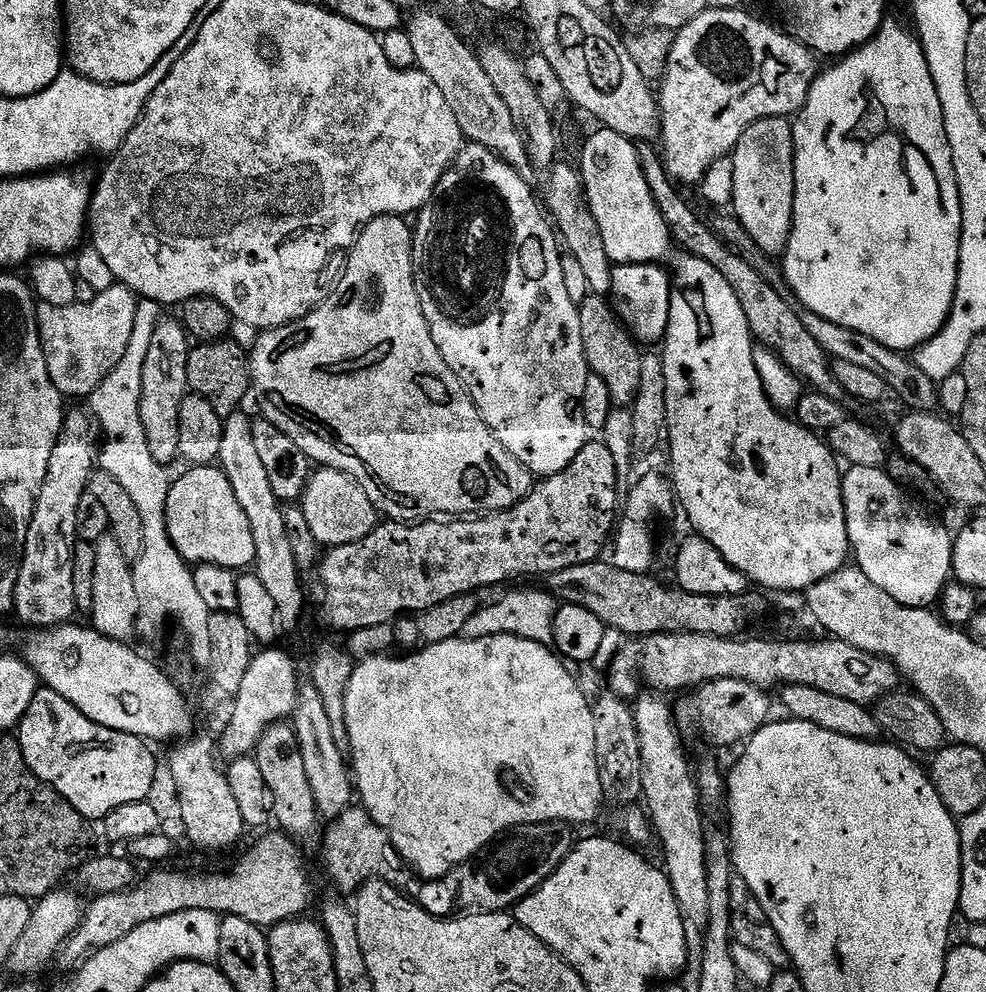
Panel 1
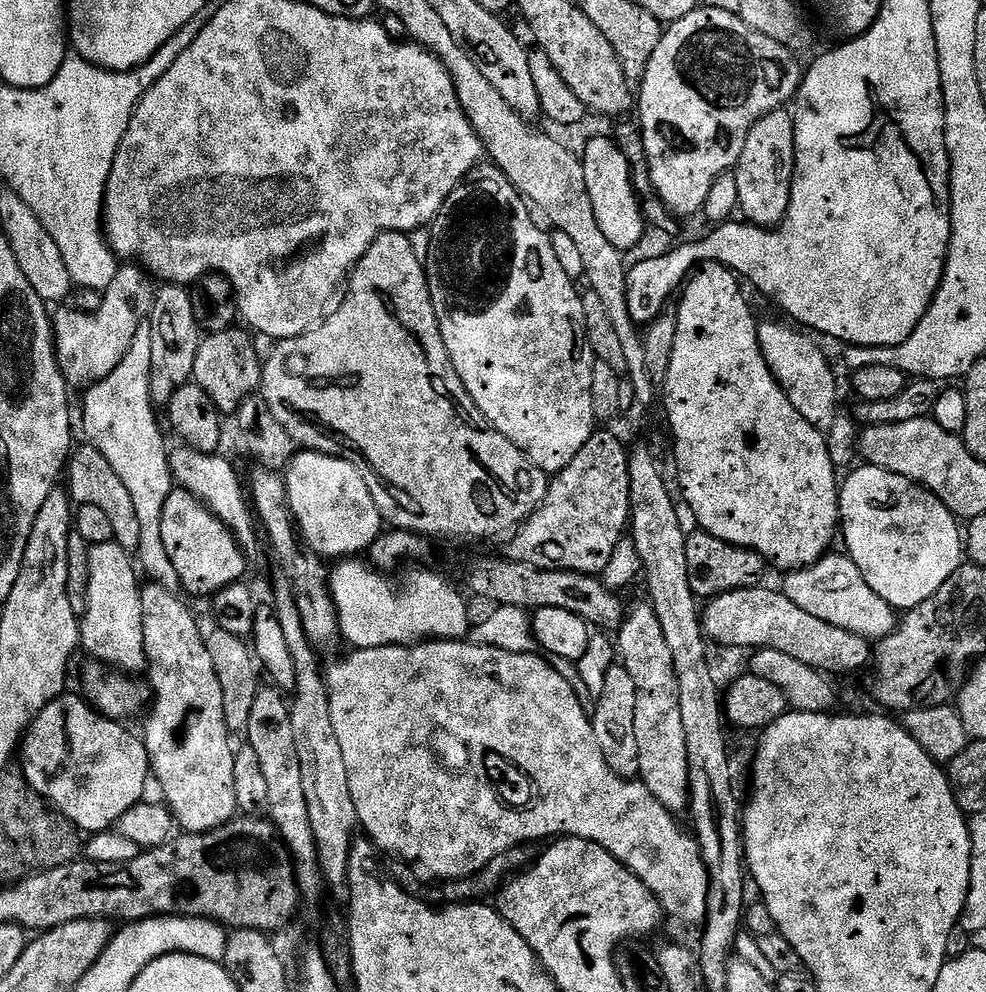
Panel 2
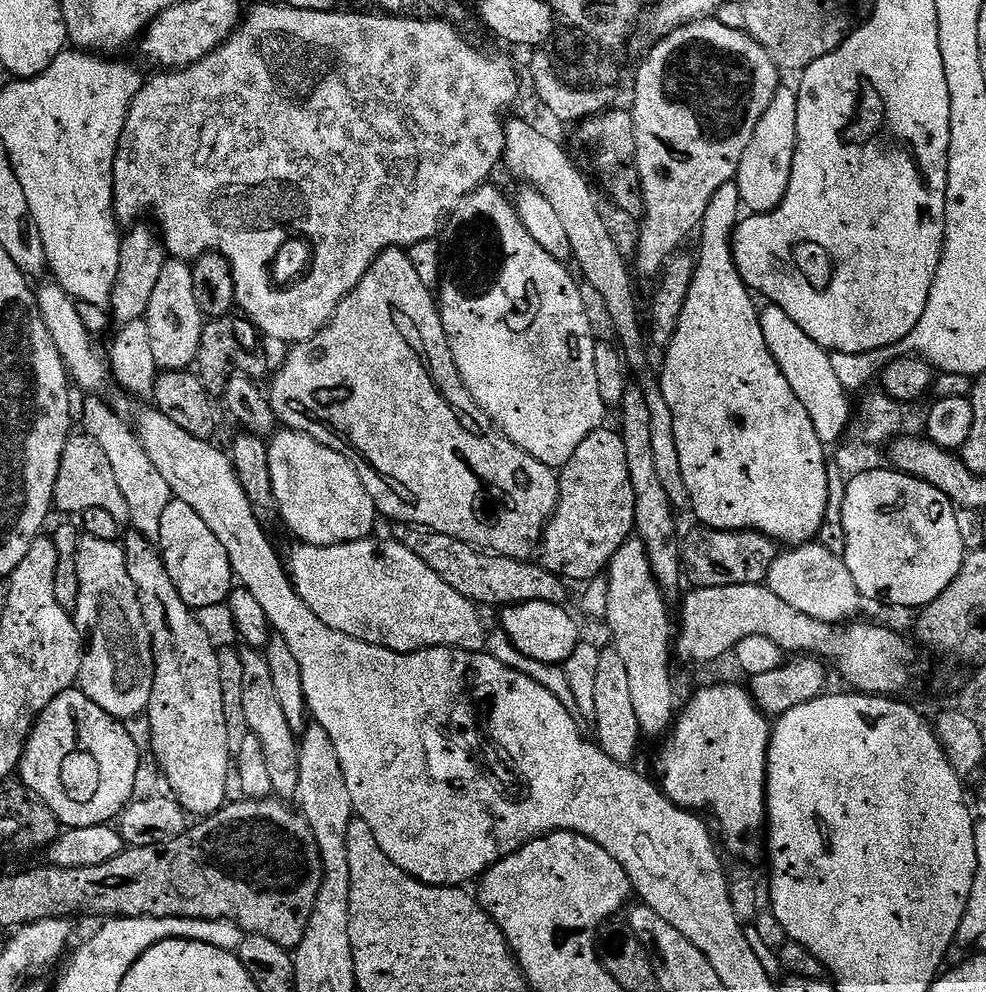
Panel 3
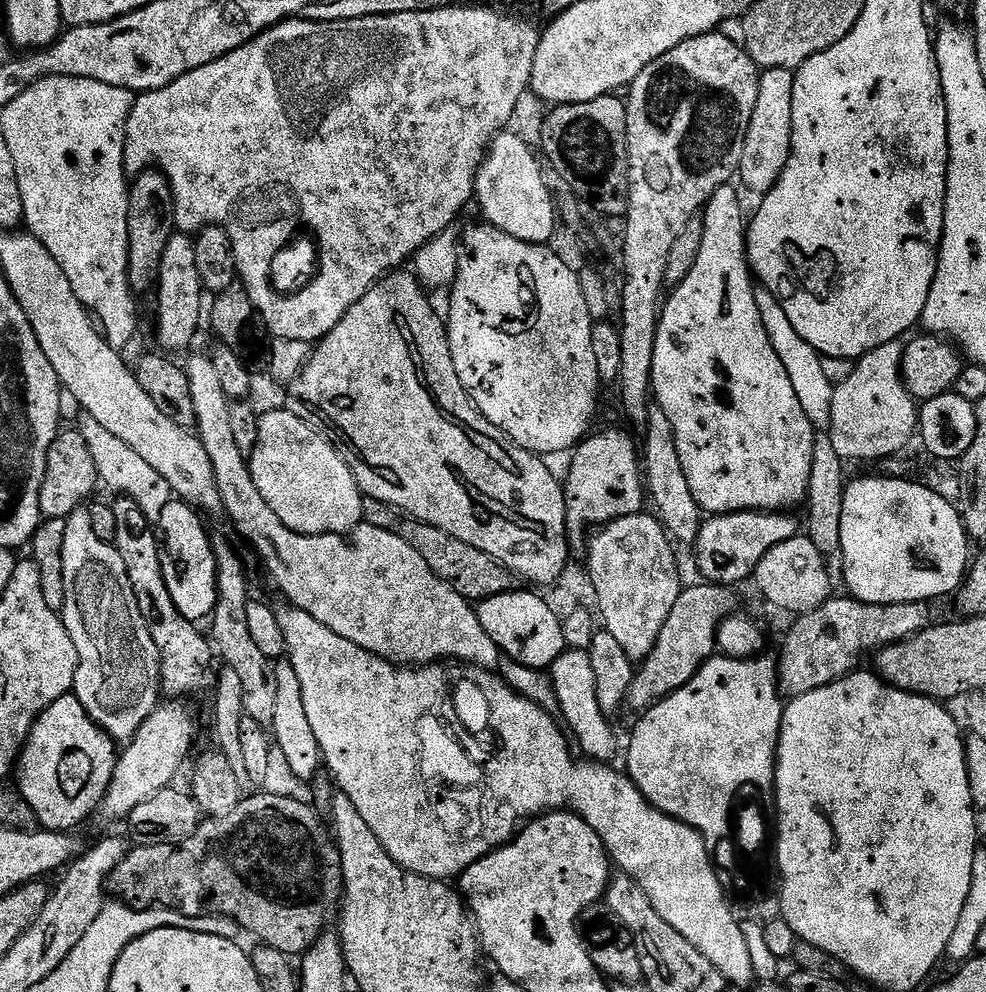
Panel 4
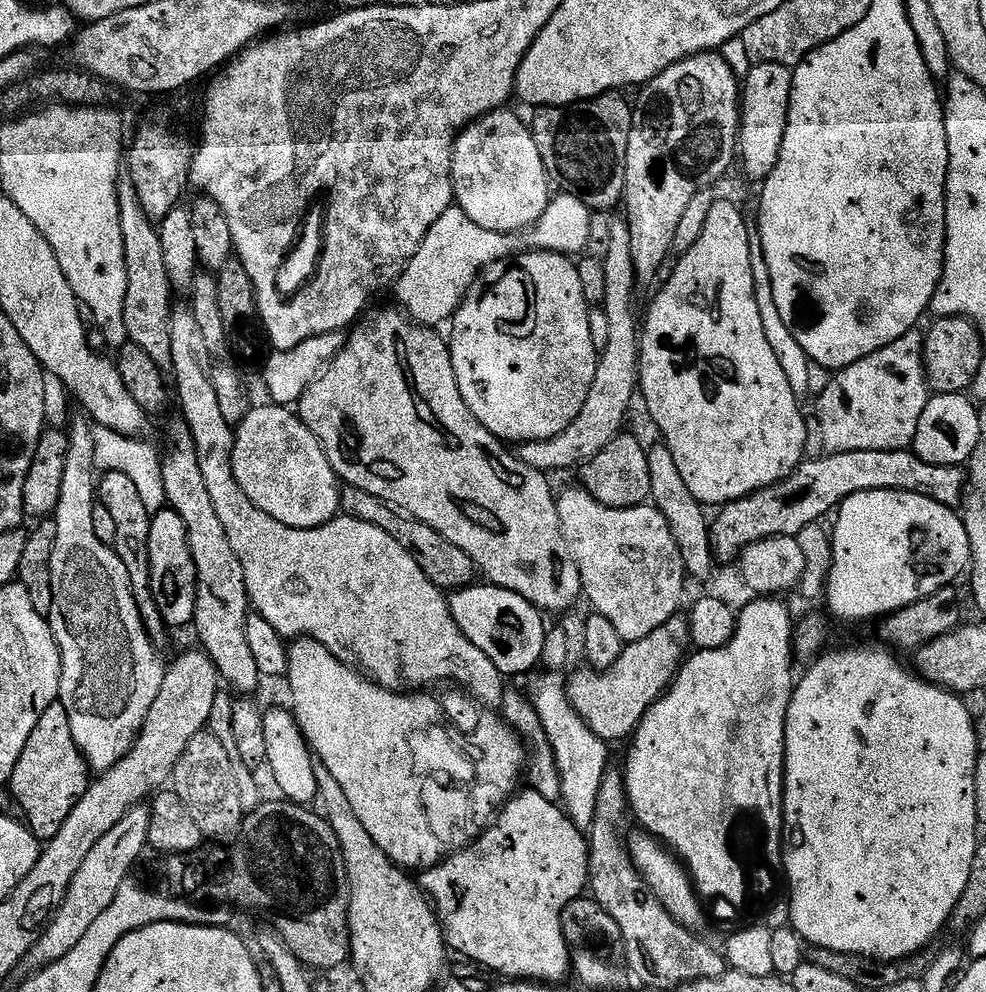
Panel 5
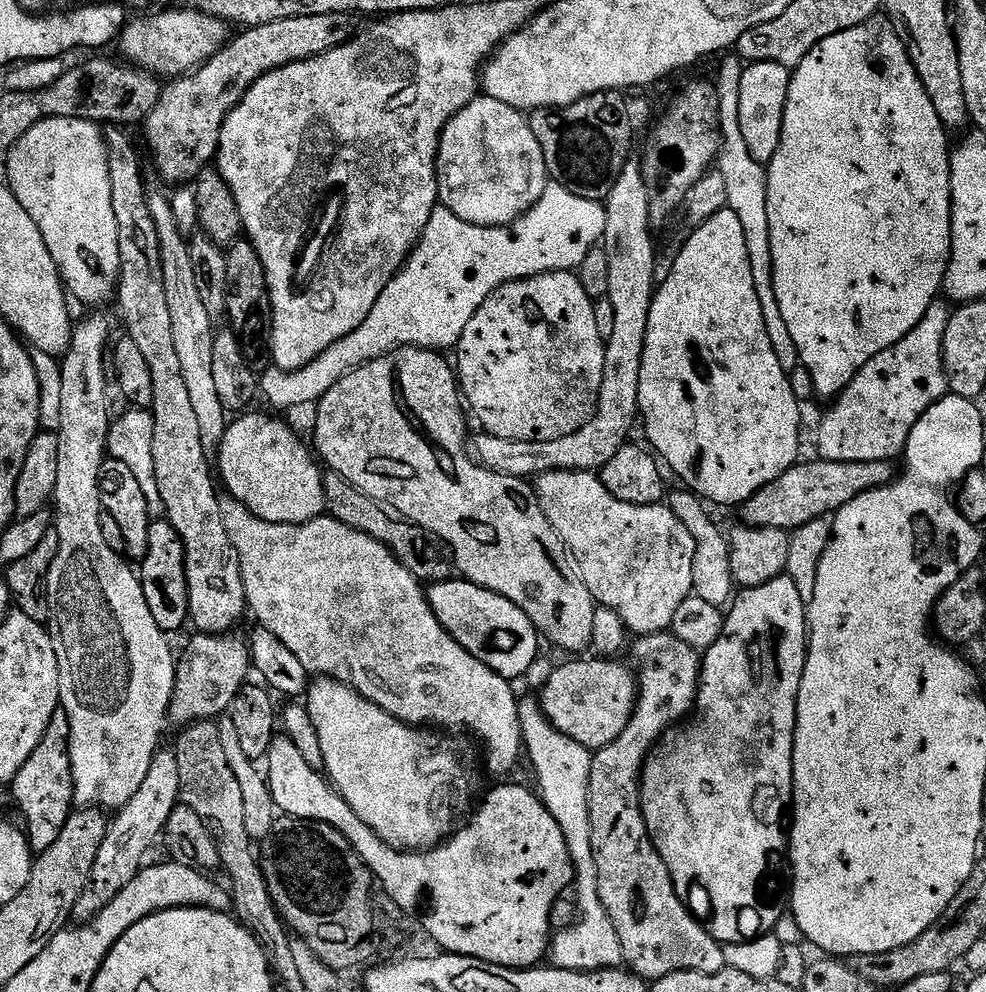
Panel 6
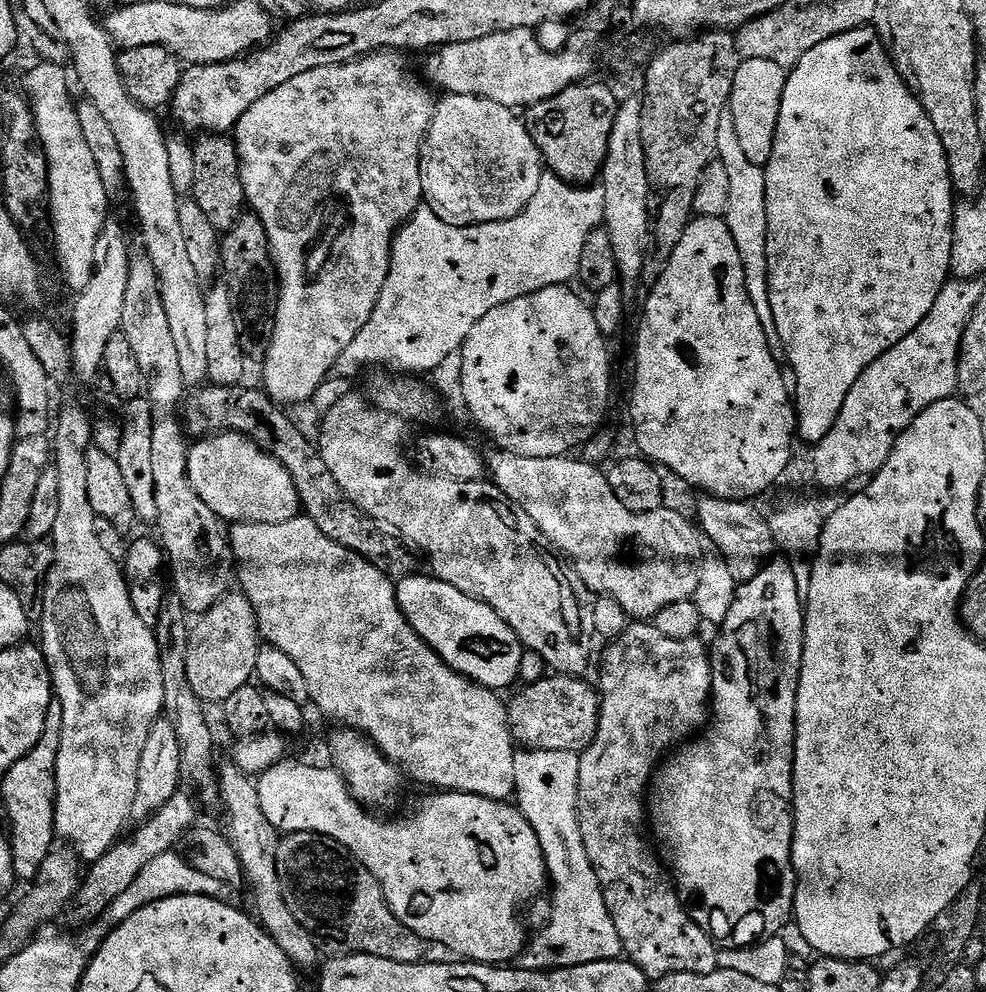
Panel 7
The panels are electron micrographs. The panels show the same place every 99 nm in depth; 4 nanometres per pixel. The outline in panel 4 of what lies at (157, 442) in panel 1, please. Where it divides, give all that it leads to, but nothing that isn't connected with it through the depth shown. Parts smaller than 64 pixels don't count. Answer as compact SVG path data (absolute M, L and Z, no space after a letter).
M176 232L168 240L166 251L159 264L156 291L158 290L158 318L156 336L169 353L180 352L192 344L196 331L200 328L202 298L204 291L198 275L195 241L187 234Z

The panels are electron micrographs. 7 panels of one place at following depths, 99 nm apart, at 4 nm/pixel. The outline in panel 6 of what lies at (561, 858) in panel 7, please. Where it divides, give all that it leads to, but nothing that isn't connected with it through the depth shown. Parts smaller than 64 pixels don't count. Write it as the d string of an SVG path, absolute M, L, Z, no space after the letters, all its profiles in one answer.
M548 726L545 729L544 740L556 752L536 752L530 760L536 771L538 795L546 810L554 814L554 822L562 826L562 834L570 850L574 869L574 901L578 913L571 927L557 931L551 937L550 964L553 968L575 972L601 972L604 968L618 968L624 964L624 951L622 942L618 942L618 930L614 930L614 922L610 922L606 906L602 906L602 898L598 894L598 866L594 866L594 846L590 842L588 787L593 753L555 728Z

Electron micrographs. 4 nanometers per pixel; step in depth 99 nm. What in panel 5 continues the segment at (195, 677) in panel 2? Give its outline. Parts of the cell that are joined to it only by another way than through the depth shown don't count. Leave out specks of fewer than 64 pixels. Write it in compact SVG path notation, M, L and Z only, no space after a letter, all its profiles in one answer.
M105 472L98 480L99 503L110 510L114 517L116 533L118 538L114 545L118 558L122 558L122 566L126 566L126 574L130 574L130 586L134 590L134 598L138 602L138 610L142 622L146 626L152 643L163 646L168 640L170 629L164 623L162 614L152 597L152 578L150 576L150 526L153 515L148 513L141 495L138 494L138 486L126 474L121 472Z

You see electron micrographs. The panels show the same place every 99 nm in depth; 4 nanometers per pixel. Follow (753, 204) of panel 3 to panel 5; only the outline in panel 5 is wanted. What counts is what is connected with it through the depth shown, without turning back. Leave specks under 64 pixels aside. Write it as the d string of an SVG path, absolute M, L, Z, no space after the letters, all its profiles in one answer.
M753 63L752 69L742 80L740 102L740 142L738 160L752 180L763 182L778 166L782 142L786 138L793 69L781 64Z

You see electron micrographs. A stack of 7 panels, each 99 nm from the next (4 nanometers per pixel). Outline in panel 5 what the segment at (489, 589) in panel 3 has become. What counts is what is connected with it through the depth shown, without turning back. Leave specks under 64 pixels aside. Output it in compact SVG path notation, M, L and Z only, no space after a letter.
M351 486L343 489L342 508L355 520L370 522L370 526L378 526L378 530L386 530L386 534L390 534L390 538L394 538L399 544L406 546L406 550L410 550L410 554L416 559L418 566L422 566L426 578L430 578L430 582L434 582L434 586L454 593L462 588L471 588L477 583L476 564L468 557L466 550L458 550L458 546L454 546L454 542L442 538L442 534L438 534L433 528L423 524L421 520L405 518L392 505L374 498L374 494L366 494L366 490L358 490Z

